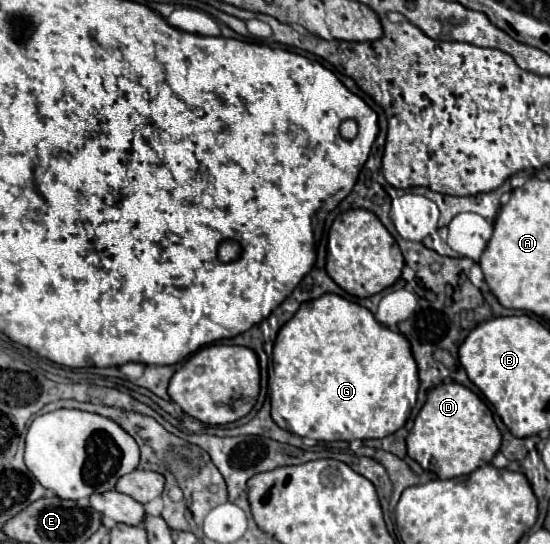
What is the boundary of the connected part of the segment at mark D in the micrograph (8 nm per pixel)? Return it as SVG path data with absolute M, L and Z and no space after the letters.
M443 383L429 391L413 429L407 435L409 457L439 479L455 479L491 463L501 447L501 433L491 409L471 389L459 383Z

